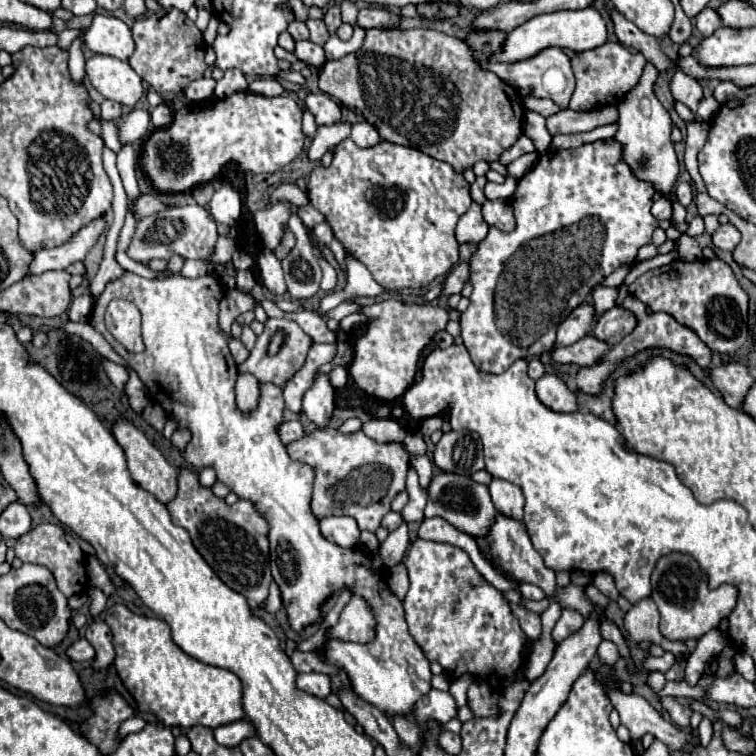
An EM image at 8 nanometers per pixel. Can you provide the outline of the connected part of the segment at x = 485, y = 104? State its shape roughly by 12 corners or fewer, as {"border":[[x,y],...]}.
{"border":[[375,29],[319,89],[459,175],[523,133],[519,91],[435,29]]}

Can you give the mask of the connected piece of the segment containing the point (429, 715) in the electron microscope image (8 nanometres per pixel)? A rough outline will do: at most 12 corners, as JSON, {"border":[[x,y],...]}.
{"border":[[431,689],[413,705],[413,719],[447,723],[457,705],[447,691]]}

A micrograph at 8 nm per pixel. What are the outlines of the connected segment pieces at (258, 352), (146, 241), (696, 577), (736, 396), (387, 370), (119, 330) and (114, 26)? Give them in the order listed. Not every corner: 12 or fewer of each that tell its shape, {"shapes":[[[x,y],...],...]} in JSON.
{"shapes":[[[267,319],[239,373],[285,383],[313,339],[291,319]],[[185,205],[143,217],[127,255],[201,259],[211,275],[217,225],[207,209]],[[689,553],[651,575],[661,633],[699,639],[727,617],[735,585],[709,589]],[[741,363],[705,369],[729,407],[755,383]],[[387,299],[362,307],[367,331],[349,373],[393,401],[449,309]],[[123,299],[109,303],[107,331],[133,353],[145,351],[139,311]],[[95,15],[85,45],[129,61],[131,29],[117,17]]]}

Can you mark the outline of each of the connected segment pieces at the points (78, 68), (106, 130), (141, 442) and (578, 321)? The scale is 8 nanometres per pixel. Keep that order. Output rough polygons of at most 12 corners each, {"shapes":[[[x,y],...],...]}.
{"shapes":[[[75,37],[69,47],[69,71],[73,79],[85,77],[83,39]],[[113,121],[103,123],[105,145],[119,153],[119,129]],[[131,421],[113,423],[137,485],[169,503],[177,469]],[[581,303],[557,329],[573,345],[595,327],[595,307]]]}

